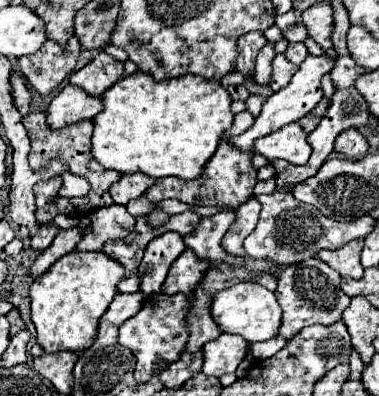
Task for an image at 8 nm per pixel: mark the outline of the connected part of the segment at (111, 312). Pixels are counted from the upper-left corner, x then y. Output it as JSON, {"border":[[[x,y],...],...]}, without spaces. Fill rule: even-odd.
{"border":[[[139,291],[137,293],[129,293],[129,295],[117,293],[113,297],[113,303],[109,305],[109,309],[101,317],[97,337],[95,337],[95,341],[93,341],[93,345],[89,349],[103,349],[107,345],[115,345],[117,343],[117,331],[119,331],[119,327],[129,317],[133,317],[135,313],[139,313],[141,303],[143,303],[143,295]]]}

